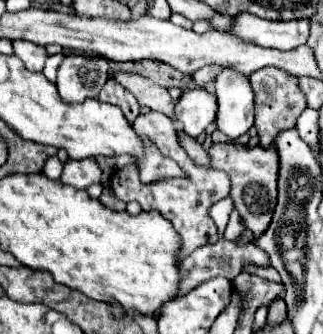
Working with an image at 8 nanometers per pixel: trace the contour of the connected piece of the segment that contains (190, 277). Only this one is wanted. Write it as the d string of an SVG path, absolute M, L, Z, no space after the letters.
M220 239L218 243L214 243L210 247L200 247L194 253L190 253L186 259L182 259L182 263L180 263L180 271L182 271L180 295L186 295L194 287L198 287L202 281L208 281L208 279L214 279L214 277L226 277L226 279L234 281L244 271L246 265L270 267L270 259L256 245L250 245L250 247L234 247L234 241L228 241L228 239Z

